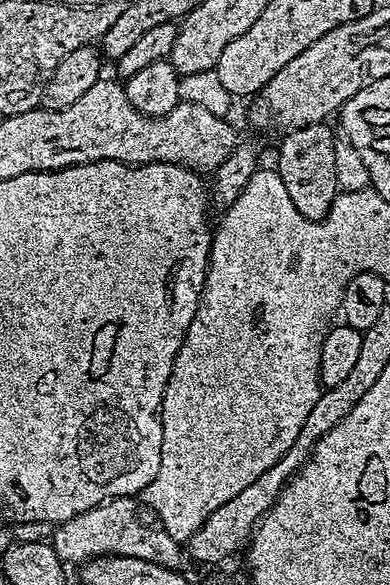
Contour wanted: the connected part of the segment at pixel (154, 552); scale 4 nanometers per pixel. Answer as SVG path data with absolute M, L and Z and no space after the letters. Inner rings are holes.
M118 496L58 525L53 532L53 543L64 565L82 566L98 556L124 556L141 558L145 562L153 562L166 568L182 569L183 556L185 560L184 545L178 544L175 541L178 539L172 533L164 532L162 527L150 528L143 524L138 510L135 509L135 503L132 497Z

